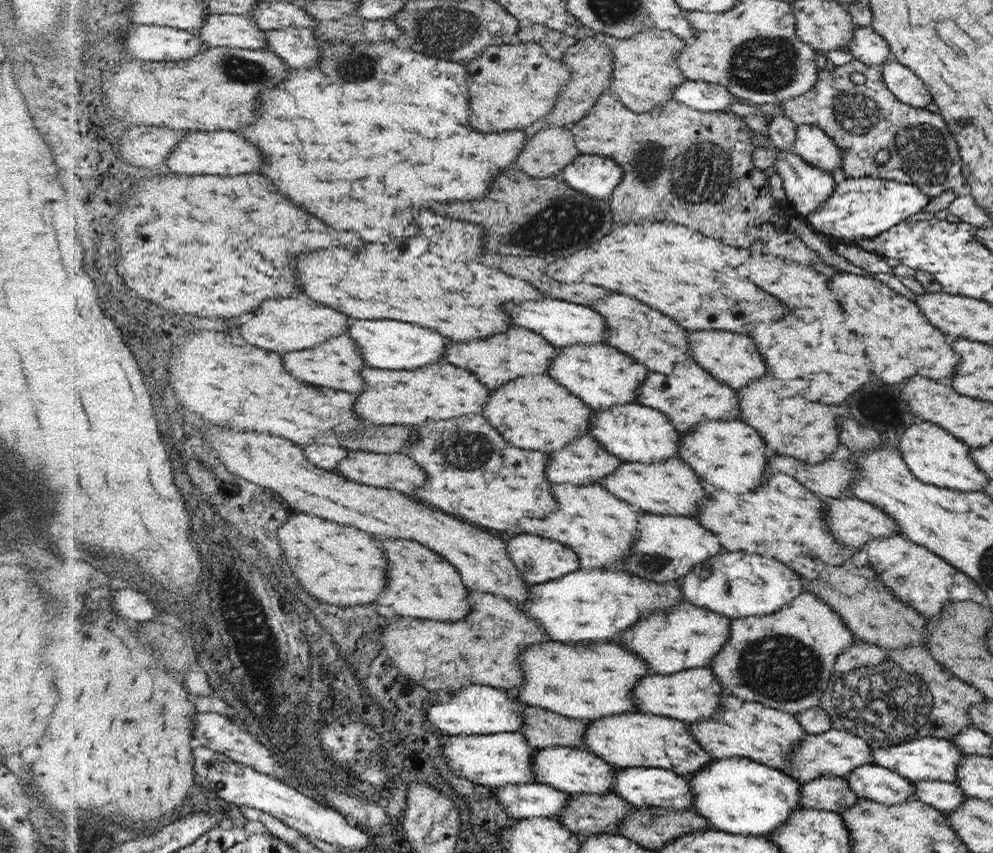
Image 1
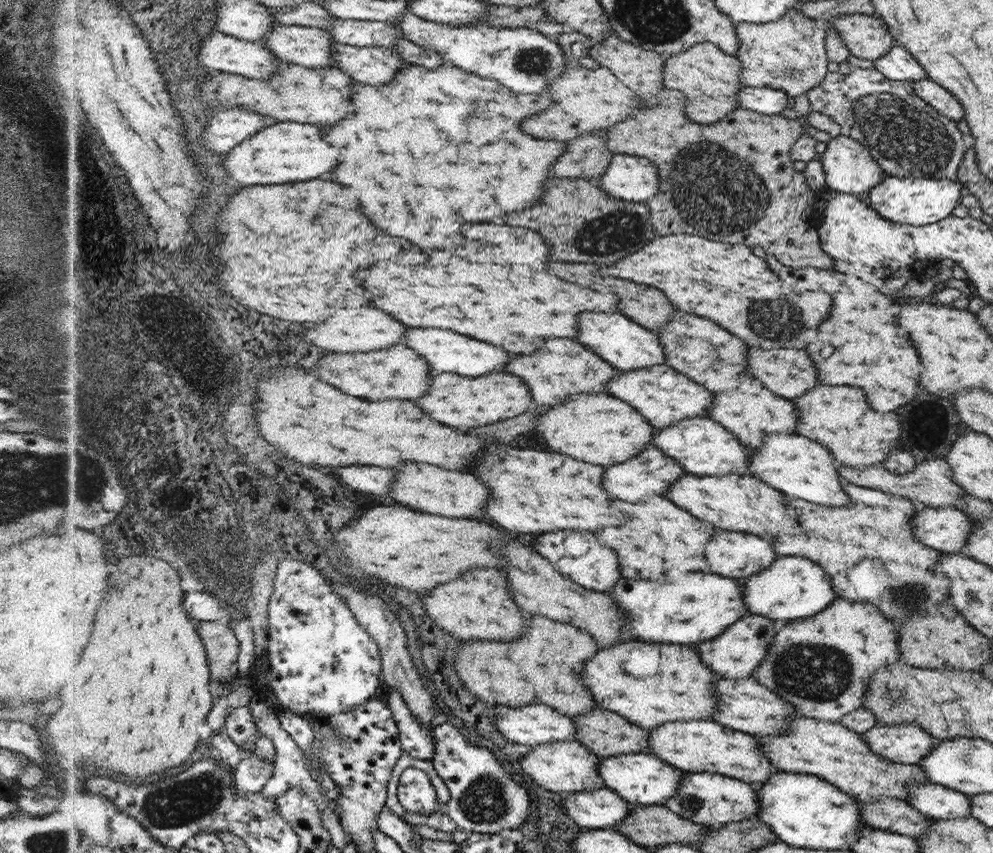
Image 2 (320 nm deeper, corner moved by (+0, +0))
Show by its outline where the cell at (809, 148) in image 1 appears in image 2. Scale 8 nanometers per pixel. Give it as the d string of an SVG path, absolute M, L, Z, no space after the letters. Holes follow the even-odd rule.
M842 134L822 146L820 160L827 176L826 188L838 193L859 196L863 192L872 191L886 177L883 167L879 166L868 147Z

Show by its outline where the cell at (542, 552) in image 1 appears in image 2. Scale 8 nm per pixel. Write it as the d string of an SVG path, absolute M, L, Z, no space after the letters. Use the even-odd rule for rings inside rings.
M564 530L564 532L540 534L536 539L538 542L534 544L533 550L538 551L544 559L547 559L554 568L558 569L560 574L571 579L572 582L579 583L582 587L608 593L622 578L616 552L612 548L602 546L592 532Z

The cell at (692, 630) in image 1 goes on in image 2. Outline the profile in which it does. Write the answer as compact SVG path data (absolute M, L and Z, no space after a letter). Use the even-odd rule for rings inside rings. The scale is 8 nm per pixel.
M746 614L742 620L728 626L719 637L697 642L693 646L699 652L701 659L721 679L749 678L767 657L772 638L777 635L778 626L779 624L771 618Z

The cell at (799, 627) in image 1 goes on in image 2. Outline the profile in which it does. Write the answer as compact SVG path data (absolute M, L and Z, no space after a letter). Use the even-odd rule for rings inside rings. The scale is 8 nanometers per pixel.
M836 596L835 601L819 614L780 622L777 630L776 640L772 640L767 657L752 678L794 705L797 714L802 717L838 723L845 714L863 706L868 679L872 675L901 661L899 630L878 607L870 603L860 604Z

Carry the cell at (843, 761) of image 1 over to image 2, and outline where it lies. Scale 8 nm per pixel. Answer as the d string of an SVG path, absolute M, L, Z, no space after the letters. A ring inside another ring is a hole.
M906 724L878 725L862 735L865 736L867 745L884 760L909 765L916 765L918 762L923 761L940 741L928 734L928 731L924 730L923 727Z

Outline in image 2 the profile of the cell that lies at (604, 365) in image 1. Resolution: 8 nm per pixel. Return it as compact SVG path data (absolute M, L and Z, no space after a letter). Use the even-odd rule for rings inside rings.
M666 363L638 370L620 371L619 376L608 382L607 393L631 403L655 428L664 428L687 418L704 417L715 399L710 388L694 382Z

